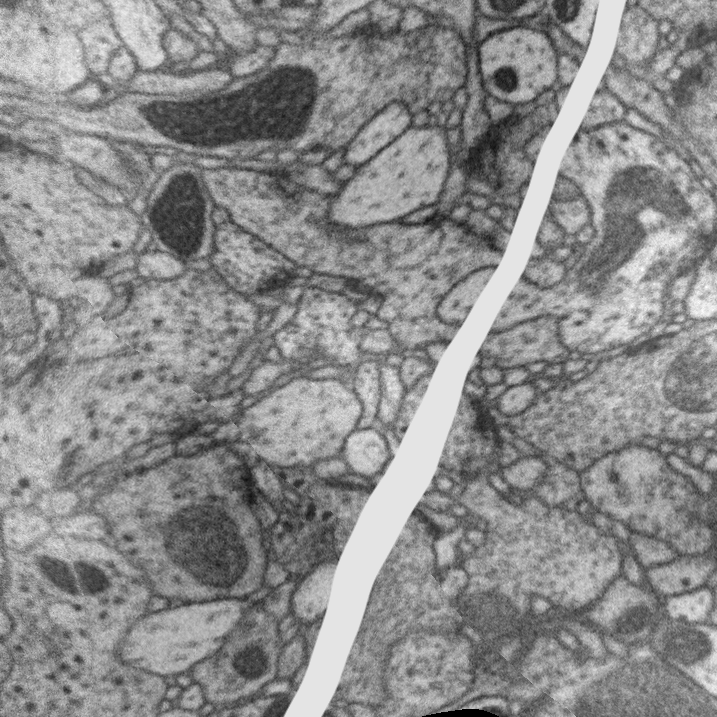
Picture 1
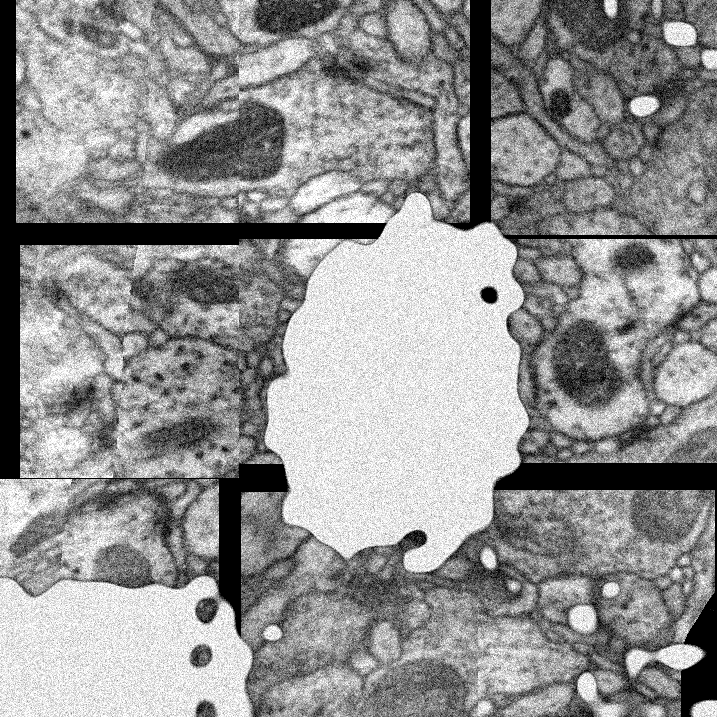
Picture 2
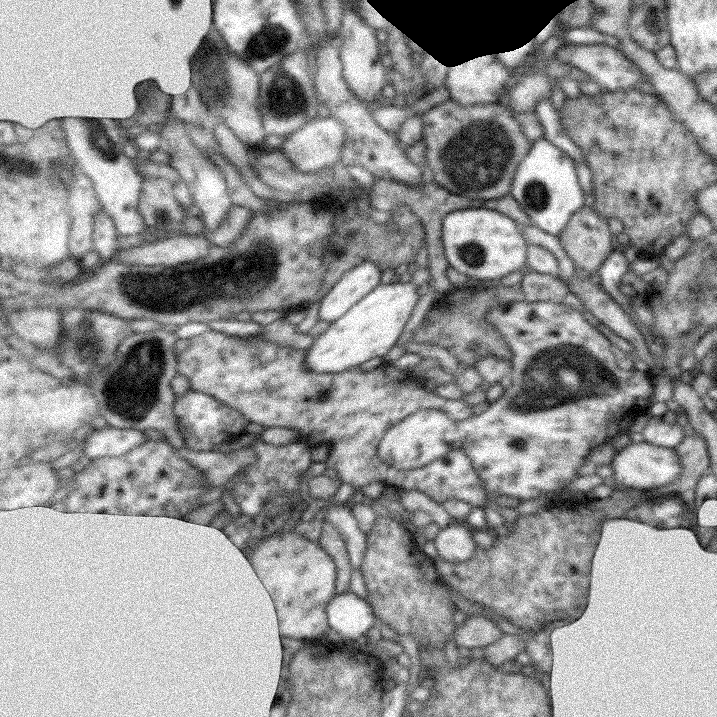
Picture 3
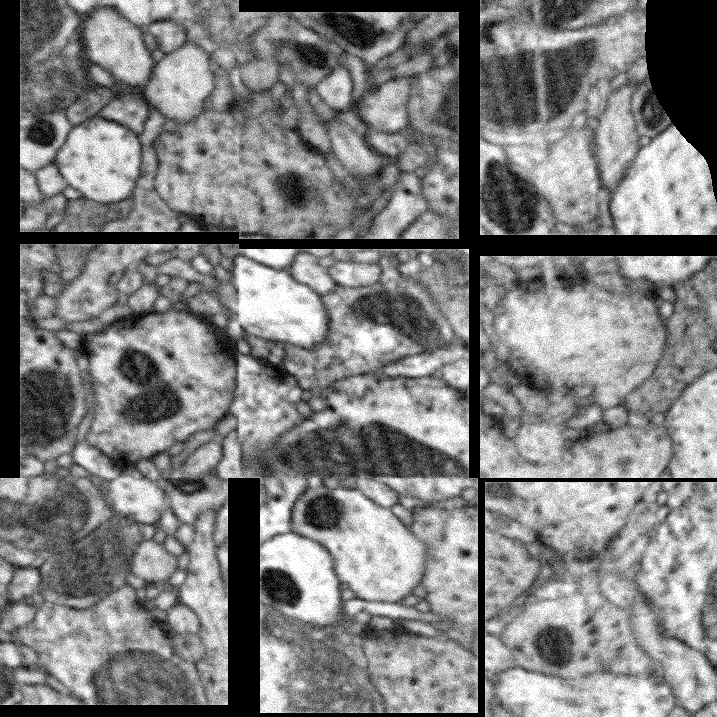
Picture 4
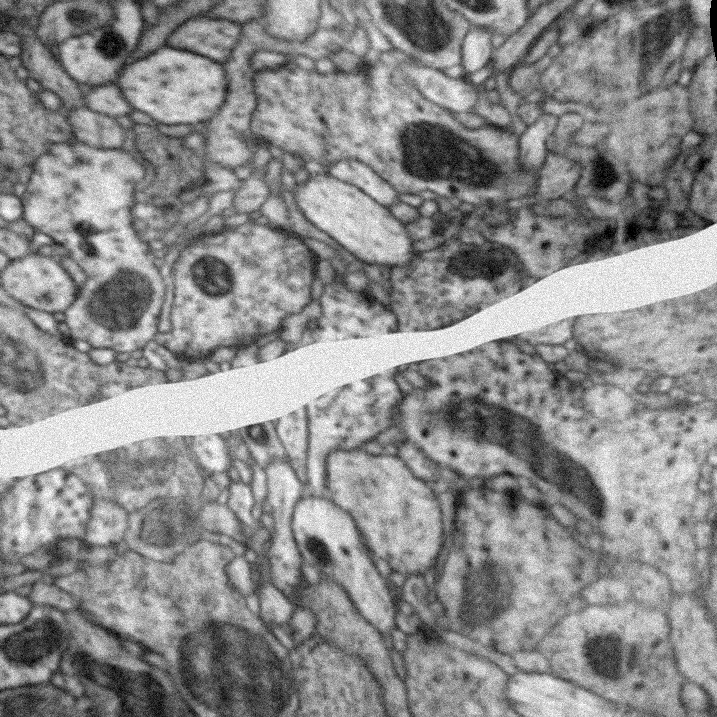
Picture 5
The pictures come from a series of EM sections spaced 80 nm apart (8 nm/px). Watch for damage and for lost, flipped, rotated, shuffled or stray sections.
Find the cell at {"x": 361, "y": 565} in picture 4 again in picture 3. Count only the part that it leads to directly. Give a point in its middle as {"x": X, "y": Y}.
{"x": 285, "y": 591}

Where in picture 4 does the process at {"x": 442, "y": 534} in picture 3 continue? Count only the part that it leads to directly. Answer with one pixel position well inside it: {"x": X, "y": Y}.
{"x": 138, "y": 499}

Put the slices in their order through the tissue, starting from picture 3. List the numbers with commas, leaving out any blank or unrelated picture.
3, 1, 2, 5, 4

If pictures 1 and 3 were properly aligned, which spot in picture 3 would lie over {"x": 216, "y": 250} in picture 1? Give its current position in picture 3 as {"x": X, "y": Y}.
{"x": 173, "y": 413}

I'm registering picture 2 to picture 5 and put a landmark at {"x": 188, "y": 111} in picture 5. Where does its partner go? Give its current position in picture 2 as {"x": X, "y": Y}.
{"x": 512, "y": 171}

